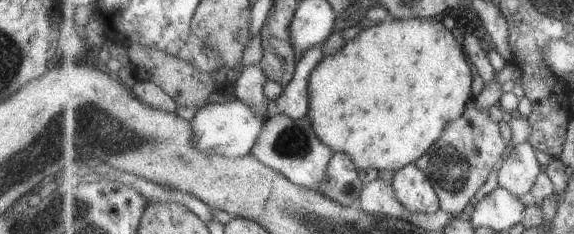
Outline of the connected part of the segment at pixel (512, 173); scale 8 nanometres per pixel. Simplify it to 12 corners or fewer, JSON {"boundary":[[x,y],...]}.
{"boundary":[[530,141],[517,145],[500,170],[500,186],[518,197],[543,173]]}

